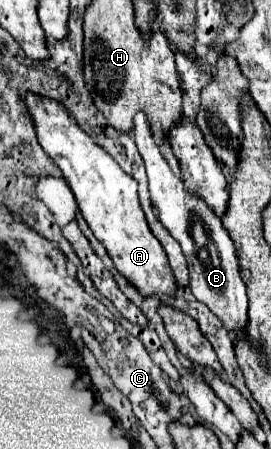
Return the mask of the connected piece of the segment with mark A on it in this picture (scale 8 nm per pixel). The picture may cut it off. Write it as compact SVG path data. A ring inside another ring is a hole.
M27 94L27 108L37 124L37 138L41 148L51 156L51 160L61 168L79 210L89 224L95 238L105 246L117 272L137 288L141 296L167 294L173 296L177 282L173 278L169 260L159 240L147 226L145 214L137 198L137 182L125 174L117 162L97 146L89 134L85 134L69 112L57 100L41 98L37 94Z

